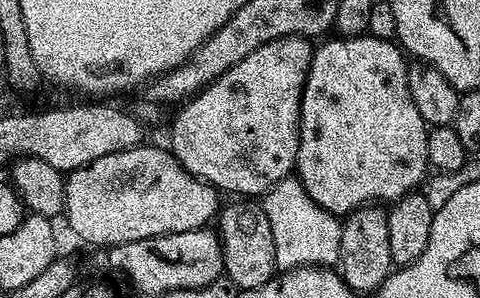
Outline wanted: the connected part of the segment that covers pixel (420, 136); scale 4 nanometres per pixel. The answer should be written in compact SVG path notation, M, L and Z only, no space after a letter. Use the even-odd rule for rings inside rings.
M370 34L334 39L325 41L320 48L318 45L311 53L311 65L299 103L299 149L294 171L317 206L343 218L348 212L383 202L379 200L400 200L406 192L416 191L424 183L429 172L429 126L421 114L417 114L417 106L413 106L407 89L409 64L403 61L405 52L398 43Z

